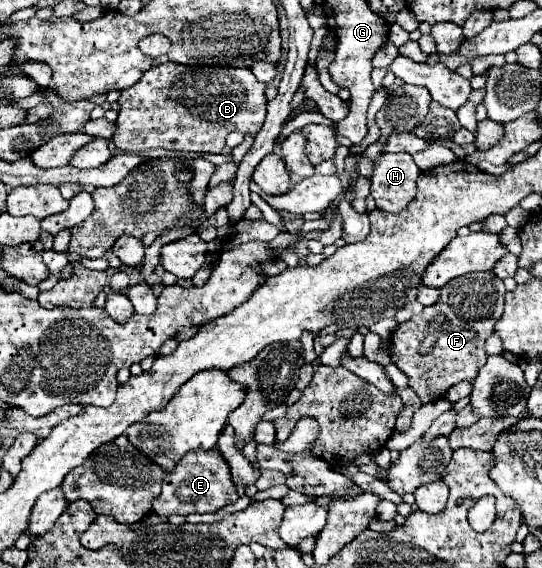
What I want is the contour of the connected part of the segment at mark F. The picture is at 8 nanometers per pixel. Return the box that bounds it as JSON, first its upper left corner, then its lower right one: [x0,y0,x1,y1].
[390,271,506,403]

